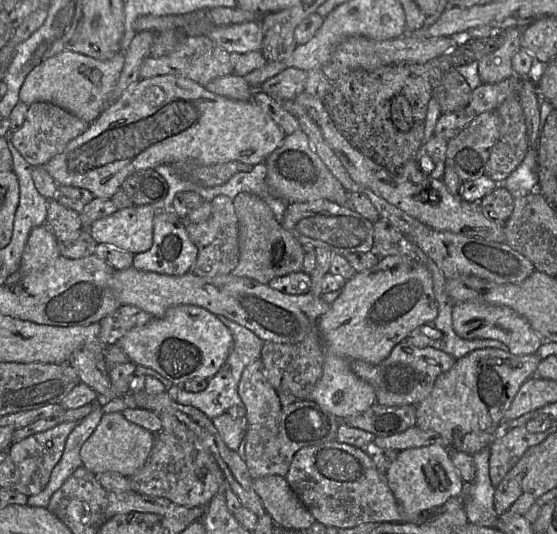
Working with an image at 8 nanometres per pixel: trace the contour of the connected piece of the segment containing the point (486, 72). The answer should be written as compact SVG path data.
M523 29L506 30L502 45L478 61L478 73L482 84L495 84L512 75L512 58L521 50L520 39Z

